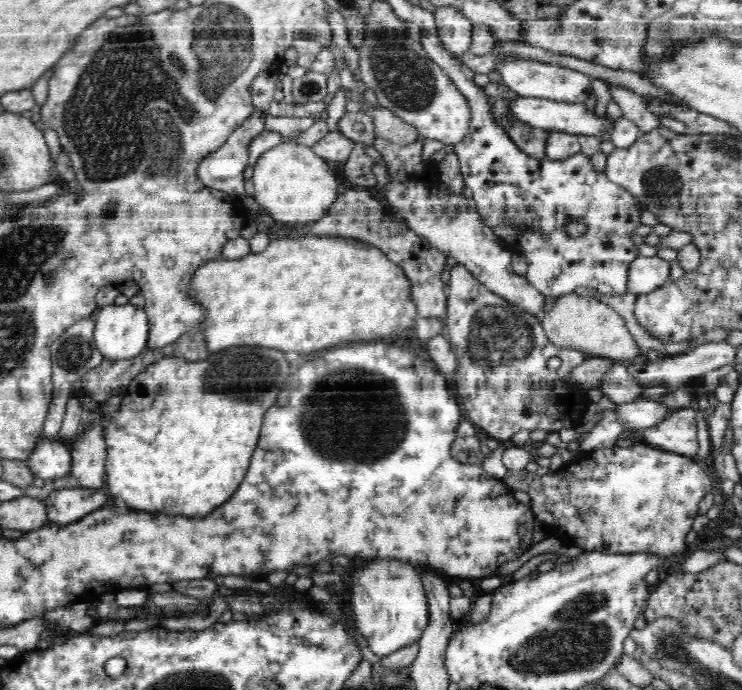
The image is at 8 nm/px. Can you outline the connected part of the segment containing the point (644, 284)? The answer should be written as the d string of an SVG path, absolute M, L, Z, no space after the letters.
M639 256L631 263L628 270L630 291L635 295L656 292L662 285L667 284L670 276L670 262L652 256L644 258Z

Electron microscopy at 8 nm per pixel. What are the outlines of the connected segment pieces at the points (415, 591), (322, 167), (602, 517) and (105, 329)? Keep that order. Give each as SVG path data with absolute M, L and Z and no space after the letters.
M356 561L355 565L356 570L352 573L350 585L347 585L347 602L355 626L368 641L373 654L382 658L419 642L431 620L421 572L404 561Z
M284 140L264 151L254 164L255 200L280 224L313 223L323 218L339 198L338 184L328 163L319 161L312 147Z
M646 443L631 447L578 451L577 460L564 463L554 474L537 475L527 470L508 472L503 480L516 492L522 490L531 497L530 510L545 535L560 540L561 546L578 546L585 551L597 550L612 554L650 553L662 559L682 553L686 534L692 530L698 516L698 504L712 490L712 480L696 459L664 451Z
M130 303L108 305L101 308L93 330L93 340L98 352L105 356L104 360L124 361L138 356L147 348L149 333L147 316L144 307L138 306L137 308Z

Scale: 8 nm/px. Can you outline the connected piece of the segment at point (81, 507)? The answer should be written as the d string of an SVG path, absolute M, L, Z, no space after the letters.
M60 488L50 492L43 503L47 508L47 520L66 525L78 522L83 516L105 505L108 496L93 488Z

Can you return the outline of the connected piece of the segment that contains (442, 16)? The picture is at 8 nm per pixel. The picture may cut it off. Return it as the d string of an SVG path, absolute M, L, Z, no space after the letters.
M441 4L435 9L435 25L437 35L443 45L453 55L461 56L469 50L471 43L471 19L464 15L458 7Z

